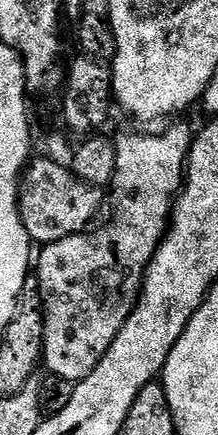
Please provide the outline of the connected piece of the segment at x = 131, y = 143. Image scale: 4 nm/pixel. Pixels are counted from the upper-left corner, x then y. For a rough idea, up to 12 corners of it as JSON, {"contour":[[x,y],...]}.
{"contour":[[193,128],[115,136],[112,223],[39,248],[48,375],[77,384],[140,300]]}

